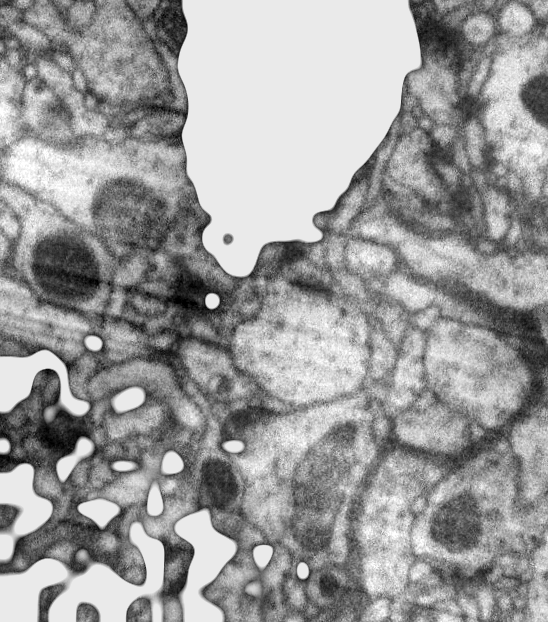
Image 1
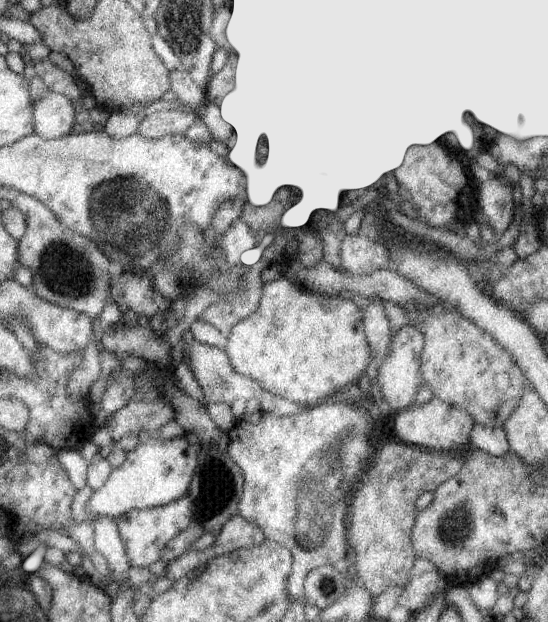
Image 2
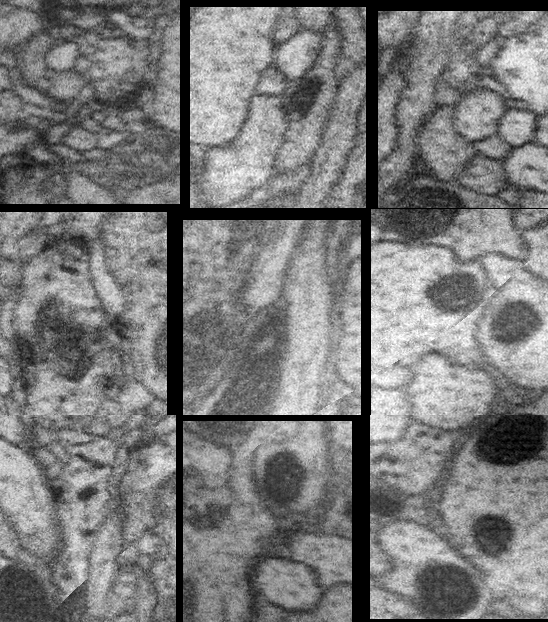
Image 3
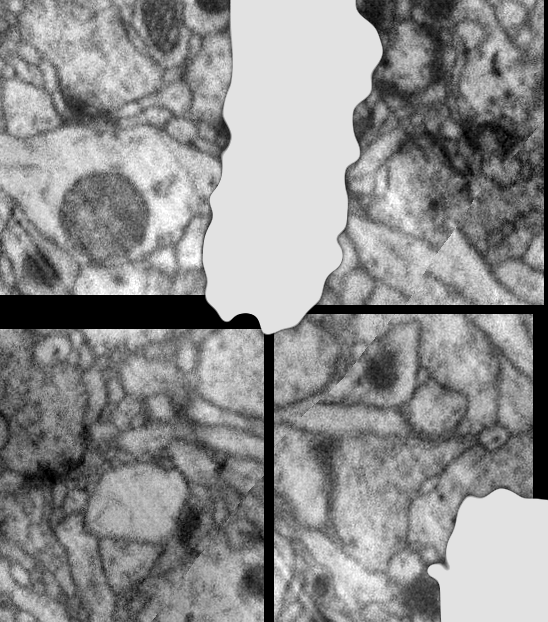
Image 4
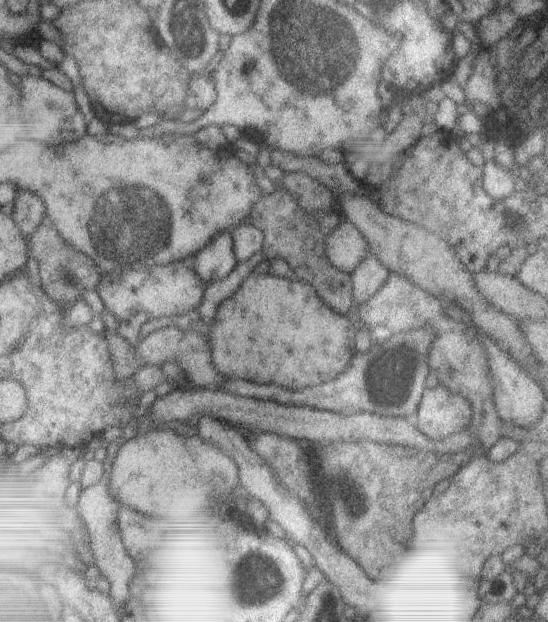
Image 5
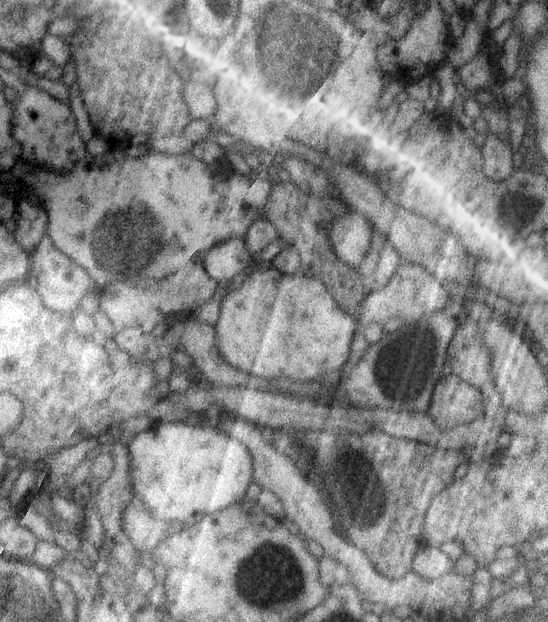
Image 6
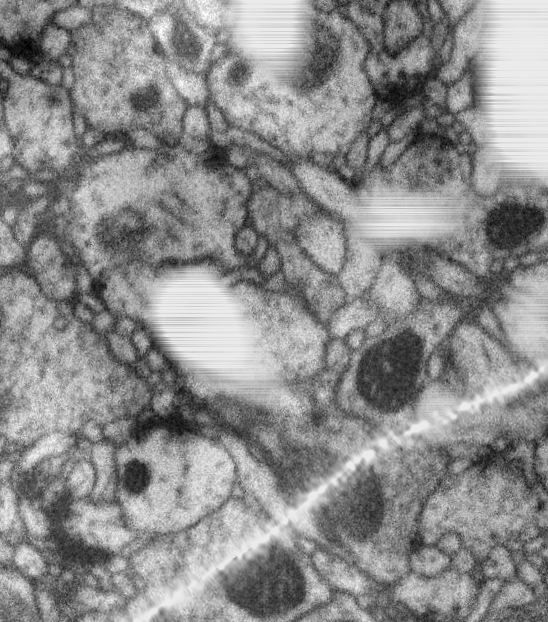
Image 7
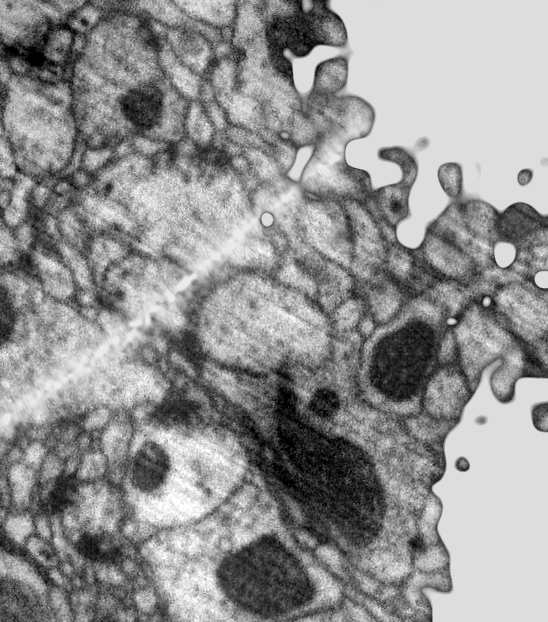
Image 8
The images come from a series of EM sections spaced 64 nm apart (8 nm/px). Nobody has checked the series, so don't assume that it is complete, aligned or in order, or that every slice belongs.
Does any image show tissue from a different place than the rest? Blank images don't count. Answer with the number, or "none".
3

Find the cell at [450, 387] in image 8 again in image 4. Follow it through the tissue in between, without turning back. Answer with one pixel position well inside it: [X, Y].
[432, 412]

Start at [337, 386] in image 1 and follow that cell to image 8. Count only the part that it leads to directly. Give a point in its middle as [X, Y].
[254, 324]

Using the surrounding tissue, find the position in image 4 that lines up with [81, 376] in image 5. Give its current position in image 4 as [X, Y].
[61, 405]

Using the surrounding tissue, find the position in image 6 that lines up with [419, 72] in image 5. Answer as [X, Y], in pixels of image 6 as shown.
[420, 58]

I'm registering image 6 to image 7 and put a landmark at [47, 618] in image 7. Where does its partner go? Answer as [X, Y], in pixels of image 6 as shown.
[65, 609]

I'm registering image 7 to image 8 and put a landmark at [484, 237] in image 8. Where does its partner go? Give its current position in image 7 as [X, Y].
[473, 246]

